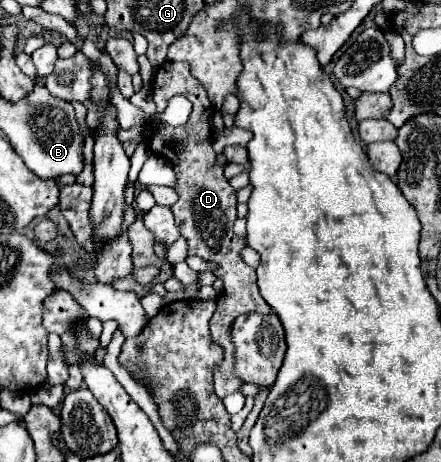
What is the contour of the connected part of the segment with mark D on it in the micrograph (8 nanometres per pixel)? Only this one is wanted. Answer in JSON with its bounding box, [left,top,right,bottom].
[150,62,272,398]

